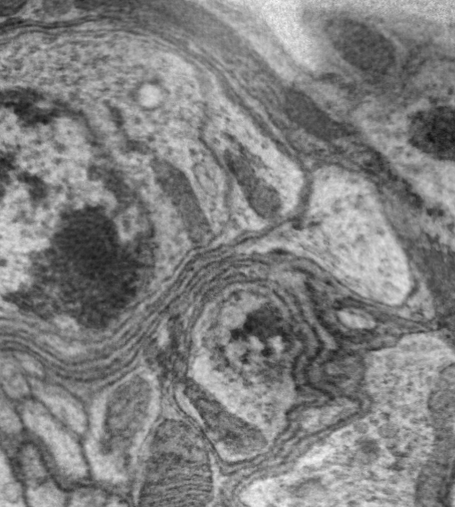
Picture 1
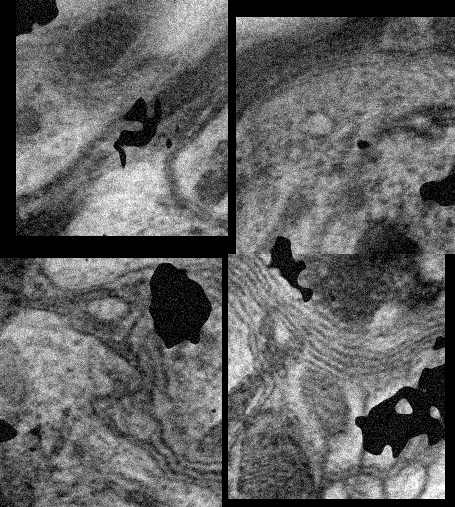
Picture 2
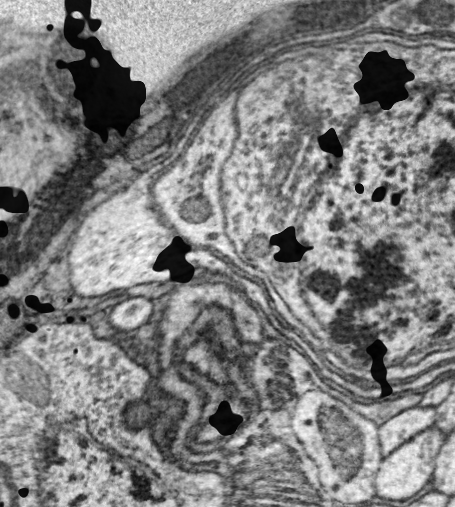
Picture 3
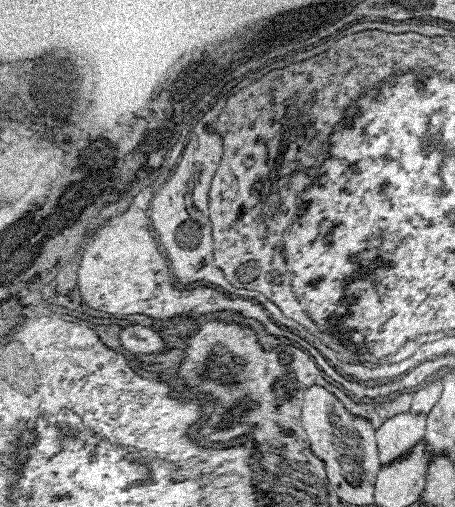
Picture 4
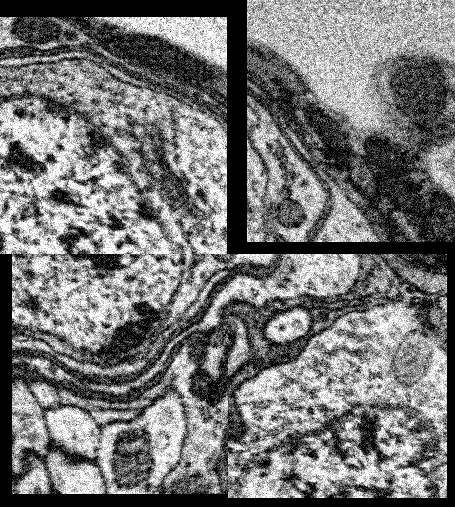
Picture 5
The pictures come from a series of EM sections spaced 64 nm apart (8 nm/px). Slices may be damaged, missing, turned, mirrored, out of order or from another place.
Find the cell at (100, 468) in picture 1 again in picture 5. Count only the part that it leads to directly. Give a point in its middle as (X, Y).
(133, 456)

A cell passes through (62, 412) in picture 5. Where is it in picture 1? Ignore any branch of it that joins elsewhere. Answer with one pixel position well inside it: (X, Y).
(71, 413)

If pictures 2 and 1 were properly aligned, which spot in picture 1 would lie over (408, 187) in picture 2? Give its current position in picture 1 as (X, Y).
(60, 178)

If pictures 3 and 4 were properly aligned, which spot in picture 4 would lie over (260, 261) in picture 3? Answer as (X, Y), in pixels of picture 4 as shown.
(255, 276)

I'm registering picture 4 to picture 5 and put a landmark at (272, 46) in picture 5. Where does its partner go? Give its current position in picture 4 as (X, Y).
(185, 55)

